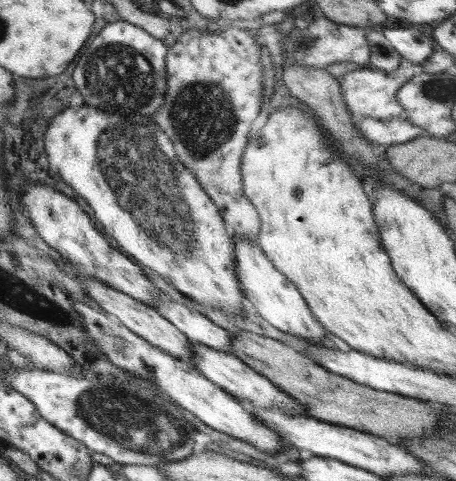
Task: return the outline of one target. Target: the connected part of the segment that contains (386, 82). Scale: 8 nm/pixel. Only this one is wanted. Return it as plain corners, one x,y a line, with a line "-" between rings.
403,59
399,68
389,72
374,68
360,69
342,75
338,79
344,93
344,101
353,115
361,114
364,117
390,119
391,117
399,117
403,110
401,103
397,102
396,92
414,76
421,74
420,69
409,60

